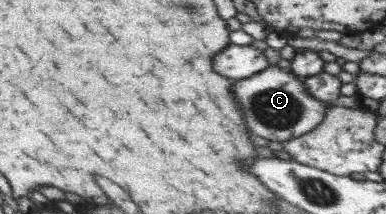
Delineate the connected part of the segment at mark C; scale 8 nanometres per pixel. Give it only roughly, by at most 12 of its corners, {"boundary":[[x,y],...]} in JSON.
{"boundary":[[271,65],[233,80],[247,129],[269,141],[303,136],[332,103]]}

